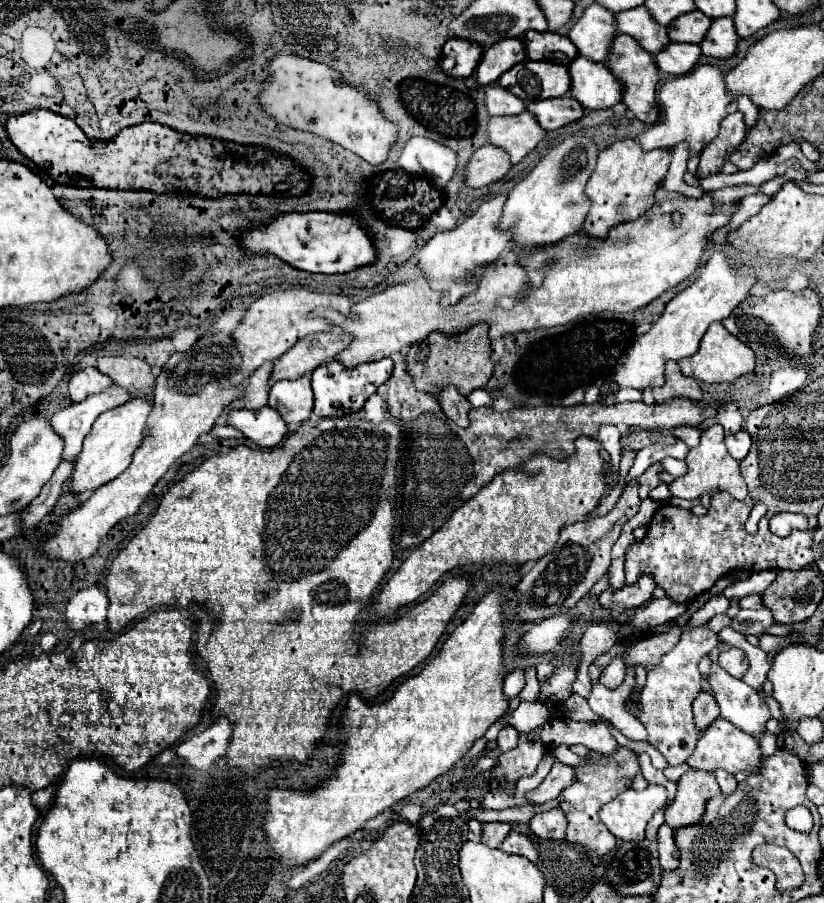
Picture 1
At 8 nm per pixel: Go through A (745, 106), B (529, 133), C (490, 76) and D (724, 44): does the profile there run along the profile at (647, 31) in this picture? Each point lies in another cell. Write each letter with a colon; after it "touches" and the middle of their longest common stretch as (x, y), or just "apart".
A: apart
B: apart
C: apart
D: apart

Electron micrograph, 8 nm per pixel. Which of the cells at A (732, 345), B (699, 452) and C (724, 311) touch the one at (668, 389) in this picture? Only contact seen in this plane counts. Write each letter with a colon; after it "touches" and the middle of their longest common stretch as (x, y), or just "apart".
A: touches (683, 373)
B: apart
C: touches (663, 374)

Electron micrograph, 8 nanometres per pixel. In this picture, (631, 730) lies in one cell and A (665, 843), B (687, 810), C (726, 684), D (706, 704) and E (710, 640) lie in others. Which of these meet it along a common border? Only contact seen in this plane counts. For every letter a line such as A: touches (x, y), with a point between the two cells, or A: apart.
A: apart
B: apart
C: apart
D: apart
E: touches (641, 723)

